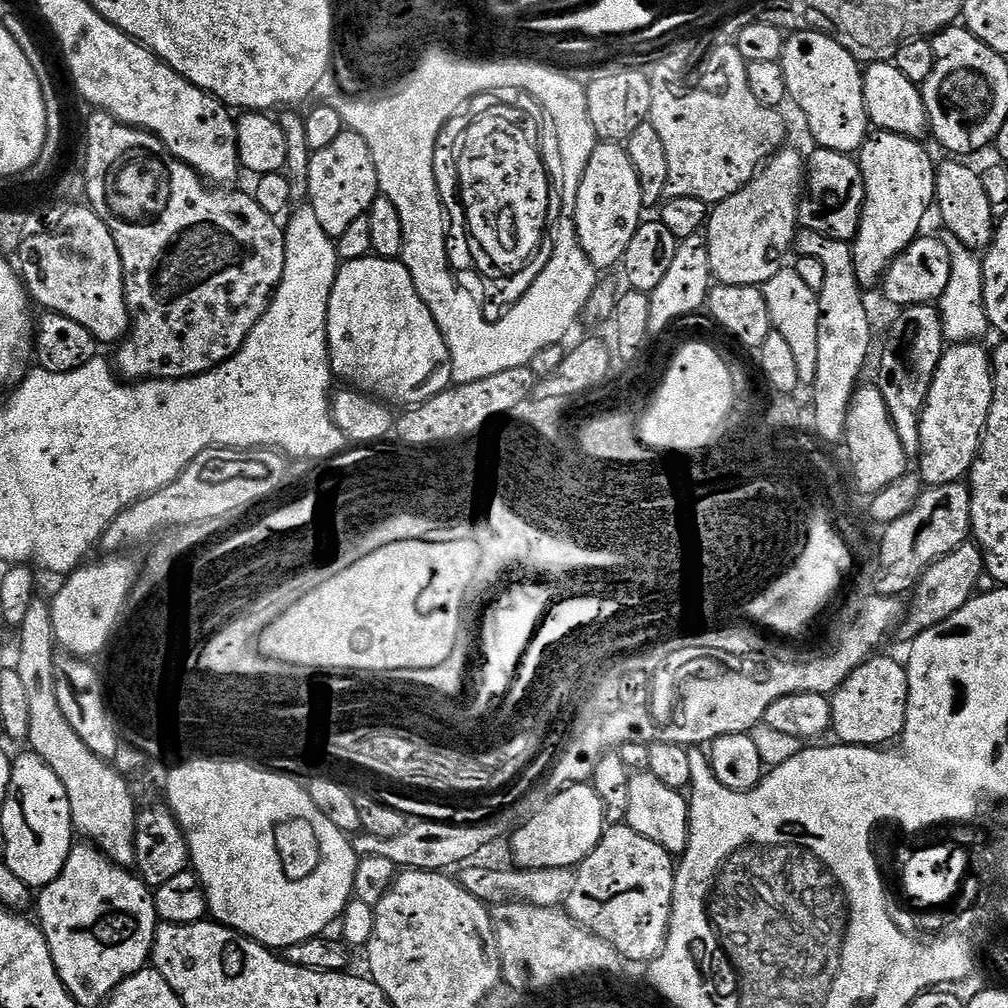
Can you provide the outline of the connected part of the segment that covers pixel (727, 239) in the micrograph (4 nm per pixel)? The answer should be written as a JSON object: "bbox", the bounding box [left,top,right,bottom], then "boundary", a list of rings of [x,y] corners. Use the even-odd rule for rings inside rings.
{"bbox":[706,146,806,286],"boundary":[[[791,146],[785,147],[769,159],[749,184],[738,194],[726,198],[711,209],[706,225],[710,270],[716,284],[726,286],[762,286],[785,267],[788,251],[793,251],[798,235],[800,198],[806,188],[806,160]]]}

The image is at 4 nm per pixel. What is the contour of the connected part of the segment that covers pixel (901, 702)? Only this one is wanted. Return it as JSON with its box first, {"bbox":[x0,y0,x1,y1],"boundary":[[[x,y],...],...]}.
{"bbox":[830,654,908,746],"boundary":[[[876,654],[868,659],[863,664],[857,666],[857,668],[850,673],[844,682],[842,682],[839,689],[833,692],[830,696],[831,707],[832,707],[832,725],[831,731],[836,732],[836,740],[843,742],[845,744],[854,744],[857,746],[888,746],[891,740],[899,741],[903,737],[904,730],[908,726],[908,669],[903,663],[900,664],[896,660],[891,660],[888,656],[881,656],[881,654]]]}

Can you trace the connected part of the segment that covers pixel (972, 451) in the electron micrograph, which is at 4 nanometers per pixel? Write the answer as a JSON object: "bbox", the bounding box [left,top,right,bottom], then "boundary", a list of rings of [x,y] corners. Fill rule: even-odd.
{"bbox":[918,342,994,488],"boundary":[[[974,342],[972,347],[964,348],[960,344],[960,360],[956,360],[956,352],[949,347],[937,366],[920,418],[918,475],[928,488],[963,481],[971,473],[972,464],[980,452],[984,428],[988,425],[988,411],[994,402],[992,358],[989,349],[982,345]],[[944,368],[948,368],[948,376],[944,376]],[[944,380],[948,380],[948,396],[944,396]]]}

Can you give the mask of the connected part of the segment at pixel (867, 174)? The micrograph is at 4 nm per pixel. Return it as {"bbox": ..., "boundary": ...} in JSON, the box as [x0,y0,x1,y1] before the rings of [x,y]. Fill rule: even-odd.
{"bbox":[851,131,937,290],"boundary":[[[877,131],[869,135],[864,141],[864,147],[858,153],[860,169],[864,172],[864,209],[860,225],[856,231],[856,239],[851,241],[852,257],[858,274],[861,288],[871,290],[879,285],[896,259],[902,255],[913,240],[921,235],[920,227],[924,224],[924,215],[936,199],[936,173],[937,165],[932,165],[932,156],[923,148],[920,140],[912,140],[897,132]]]}

